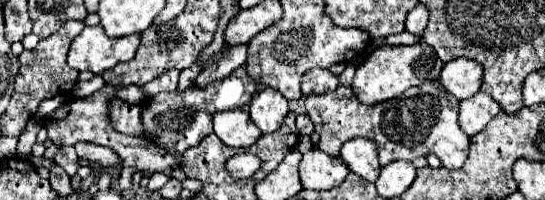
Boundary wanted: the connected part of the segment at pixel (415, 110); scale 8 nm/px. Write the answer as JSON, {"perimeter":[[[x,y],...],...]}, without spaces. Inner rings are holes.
{"perimeter":[[[438,81],[412,87],[398,99],[372,107],[358,103],[350,87],[338,87],[336,91],[324,93],[320,97],[308,97],[306,113],[316,127],[310,135],[314,147],[332,157],[338,157],[342,143],[354,137],[366,137],[376,143],[382,167],[398,159],[412,161],[416,157],[434,153],[440,157],[444,167],[460,169],[468,157],[470,137],[464,135],[458,127],[458,99],[452,97]]]}

